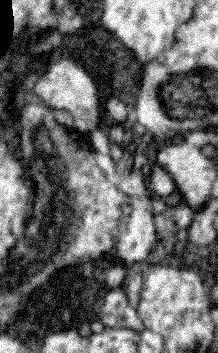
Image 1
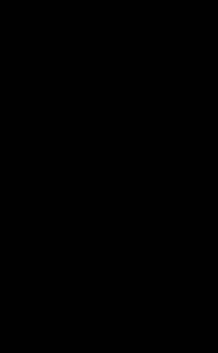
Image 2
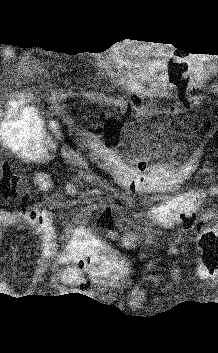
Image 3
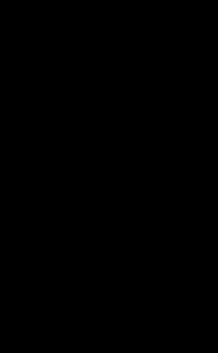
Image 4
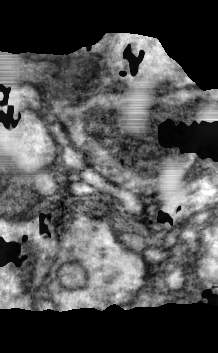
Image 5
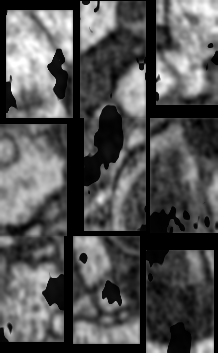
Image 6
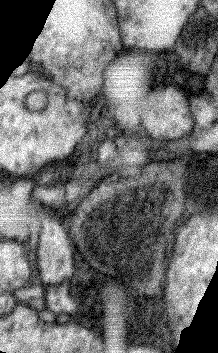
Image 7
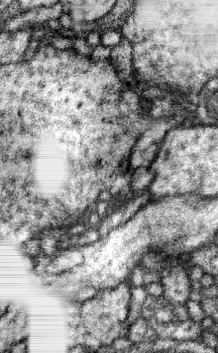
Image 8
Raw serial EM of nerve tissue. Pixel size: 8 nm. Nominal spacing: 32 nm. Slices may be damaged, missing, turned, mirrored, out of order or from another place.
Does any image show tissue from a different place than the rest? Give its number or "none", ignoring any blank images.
8

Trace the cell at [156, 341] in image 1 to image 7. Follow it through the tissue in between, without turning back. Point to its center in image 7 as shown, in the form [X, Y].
[4, 303]

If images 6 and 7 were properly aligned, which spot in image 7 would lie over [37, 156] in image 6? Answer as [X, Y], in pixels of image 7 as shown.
[61, 118]

